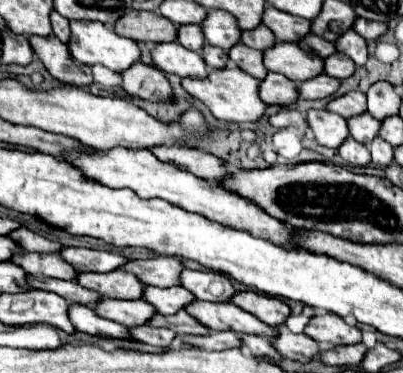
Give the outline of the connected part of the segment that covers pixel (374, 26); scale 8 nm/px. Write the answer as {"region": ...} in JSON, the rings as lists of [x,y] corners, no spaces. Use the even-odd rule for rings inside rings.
{"region":[[[355,19],[355,25],[353,29],[365,37],[367,41],[377,41],[385,31],[387,31],[387,25],[385,23],[375,23],[375,21],[367,21],[367,19]]]}

